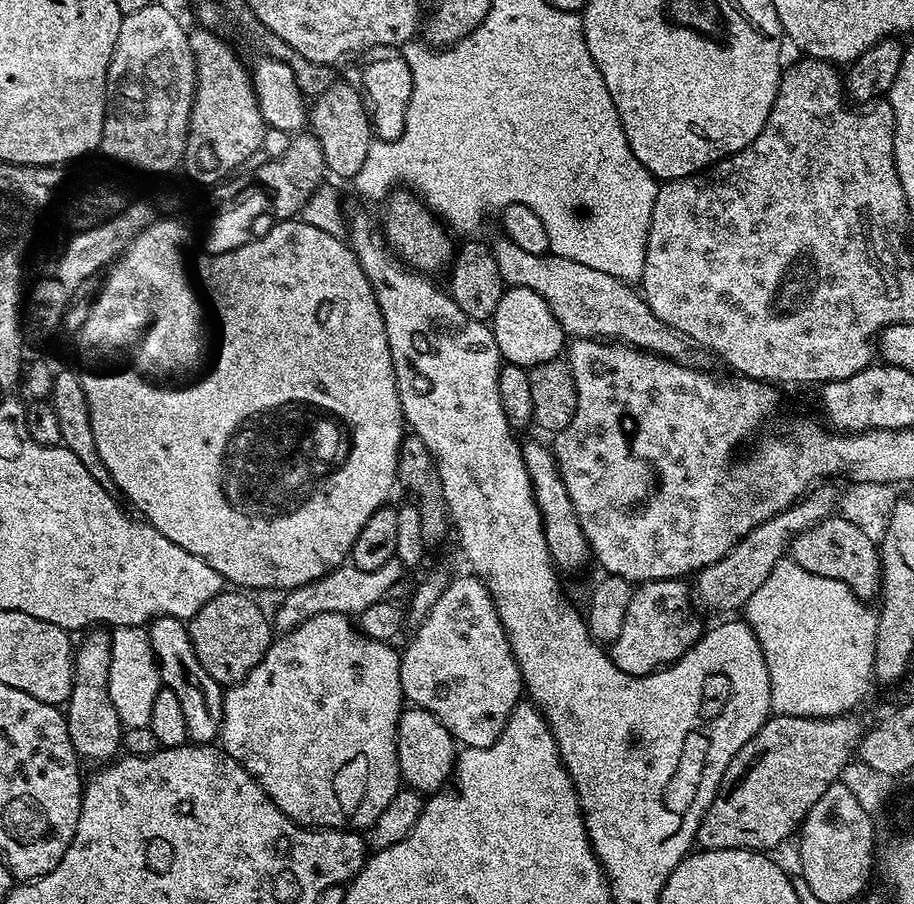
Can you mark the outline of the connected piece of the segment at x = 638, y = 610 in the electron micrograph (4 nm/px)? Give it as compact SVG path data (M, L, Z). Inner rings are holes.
M683 579L647 580L633 591L618 638L610 645L614 666L631 676L649 676L676 663L702 635L700 620L692 613L694 600Z

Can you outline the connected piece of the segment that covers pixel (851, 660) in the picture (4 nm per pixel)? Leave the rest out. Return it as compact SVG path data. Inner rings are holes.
M785 558L774 566L770 578L750 594L747 604L742 609L743 619L754 630L758 642L764 651L766 666L770 674L770 702L772 710L778 716L842 716L853 711L852 707L868 692L868 683L873 683L872 659L874 658L874 642L876 641L876 617L877 613L868 609L865 601L859 600L846 582L834 578L822 578L818 574L810 574L810 570L802 570L791 558Z

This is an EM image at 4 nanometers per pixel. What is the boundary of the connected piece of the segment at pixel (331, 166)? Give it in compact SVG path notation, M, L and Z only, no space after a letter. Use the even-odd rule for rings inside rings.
M334 80L313 99L309 109L309 125L322 146L327 171L340 178L355 179L366 162L367 151L374 139L371 115L359 87Z

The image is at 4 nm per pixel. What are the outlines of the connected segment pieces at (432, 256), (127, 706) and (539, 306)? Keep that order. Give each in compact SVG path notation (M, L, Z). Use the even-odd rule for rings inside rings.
M396 190L383 201L384 224L382 220L382 231L389 248L408 265L409 268L425 274L437 274L449 267L454 260L454 244L452 248L453 233L442 223L439 216L415 195L404 190Z
M143 627L117 628L112 632L112 662L110 664L110 698L118 710L121 725L146 726L150 722L150 706L162 687L156 659Z
M505 287L502 302L498 302L498 310L494 310L490 327L498 342L501 357L509 364L517 364L526 369L557 359L566 348L564 327L558 318L554 318L542 294L534 294L534 290Z

